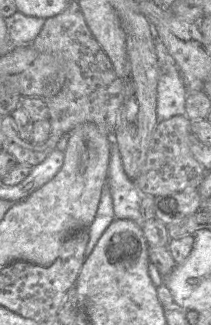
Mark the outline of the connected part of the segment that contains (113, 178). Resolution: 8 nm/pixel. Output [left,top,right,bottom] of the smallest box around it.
[107,134,143,226]

